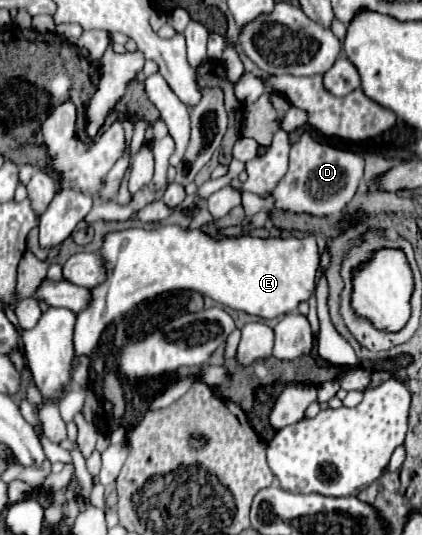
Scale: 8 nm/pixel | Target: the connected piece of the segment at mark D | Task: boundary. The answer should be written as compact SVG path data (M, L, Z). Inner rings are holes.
M308 131L290 149L288 173L272 191L274 207L294 213L310 213L318 217L338 217L354 197L364 173L364 159L352 151L340 151L312 139Z

